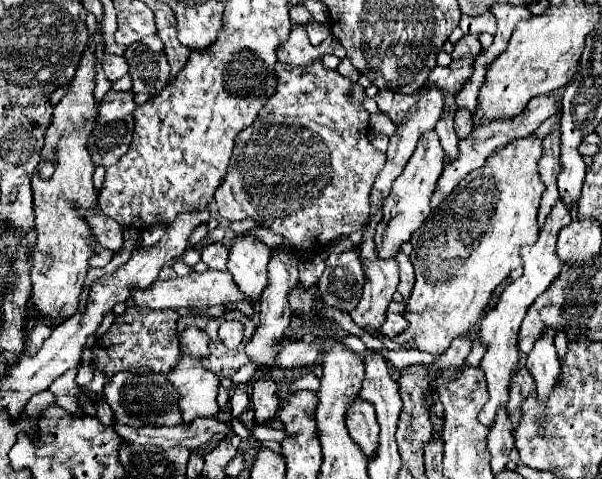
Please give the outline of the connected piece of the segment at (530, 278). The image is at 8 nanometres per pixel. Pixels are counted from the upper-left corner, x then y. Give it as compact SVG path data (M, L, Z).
M556 201L556 205L552 207L550 215L546 217L546 223L542 227L540 239L532 247L522 247L522 253L520 253L522 267L524 267L522 277L516 279L516 281L512 281L506 287L506 291L502 293L498 305L492 311L488 311L486 317L482 319L480 341L488 345L488 351L486 351L480 367L486 373L486 383L488 383L488 393L490 393L490 401L484 405L484 409L478 415L478 419L484 425L492 425L494 417L496 417L498 405L502 405L502 403L508 401L510 377L512 377L512 371L518 367L518 339L516 339L518 327L520 327L520 323L522 323L528 307L534 303L534 299L550 287L550 283L558 277L558 273L562 269L562 263L556 257L556 237L558 237L560 229L564 229L570 221L572 221L570 219L570 209L566 209L562 205L562 201Z

